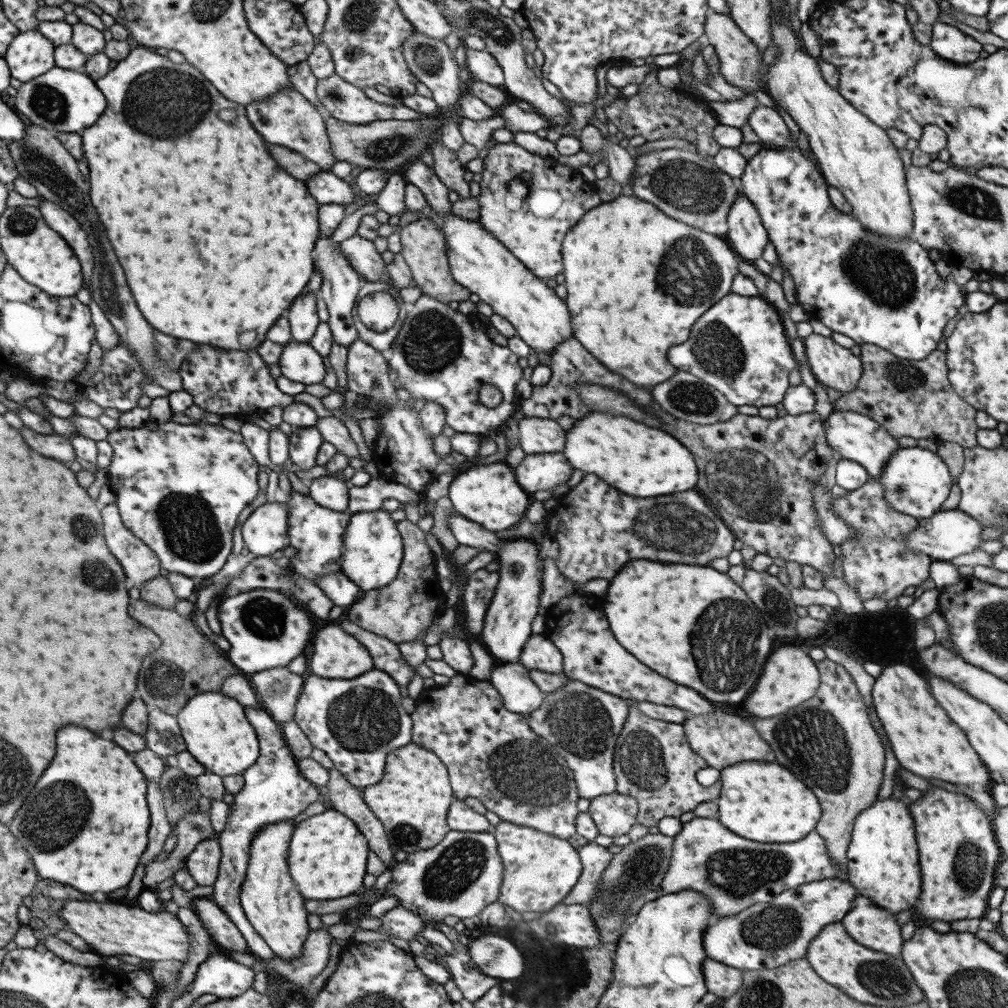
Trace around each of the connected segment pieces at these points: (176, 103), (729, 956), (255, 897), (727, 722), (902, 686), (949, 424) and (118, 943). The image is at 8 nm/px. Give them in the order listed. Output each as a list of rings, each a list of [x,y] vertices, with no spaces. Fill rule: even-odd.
[[[136,47],[128,56],[113,67],[102,78],[95,81],[97,87],[106,97],[106,111],[96,122],[81,133],[83,155],[90,164],[90,184],[92,184],[92,204],[108,232],[108,240],[116,248],[116,256],[126,272],[128,286],[134,294],[138,308],[144,318],[160,332],[180,340],[192,340],[196,344],[212,344],[230,350],[242,350],[238,346],[238,334],[254,330],[256,344],[264,342],[266,332],[274,326],[274,322],[282,316],[282,312],[292,304],[292,300],[305,290],[315,271],[312,248],[315,248],[319,237],[317,200],[306,189],[305,182],[297,180],[288,172],[284,172],[276,160],[268,154],[264,140],[250,126],[245,107],[222,96],[216,87],[204,78],[204,75],[190,63],[176,64],[167,56],[156,53],[149,47]],[[220,110],[236,110],[238,118],[234,124],[220,120]]]
[[[830,878],[816,880],[781,892],[770,902],[753,904],[738,914],[714,919],[703,934],[705,953],[708,958],[728,966],[734,966],[741,971],[752,971],[768,968],[778,968],[790,960],[806,958],[806,948],[816,938],[817,934],[826,926],[840,922],[845,914],[852,908],[857,890],[847,880]]]
[[[294,819],[262,826],[252,839],[248,870],[240,893],[240,904],[254,930],[268,946],[285,961],[301,955],[304,941],[309,935],[305,898],[292,882],[288,870],[289,846],[295,829]]]
[[[712,714],[704,718],[692,716],[686,718],[686,723],[682,726],[692,750],[699,754],[708,766],[716,770],[722,770],[738,762],[750,762],[750,760],[774,762],[772,748],[758,736],[756,728],[752,728],[738,716],[730,716],[730,714]]]
[[[906,664],[888,666],[875,678],[871,694],[890,746],[906,770],[924,778],[938,778],[952,784],[974,786],[976,782],[990,790],[993,782],[986,765],[980,762],[978,754],[968,744],[966,734],[936,702],[924,676]]]
[[[861,345],[859,357],[862,363],[862,387],[859,391],[843,394],[834,402],[834,411],[851,410],[865,414],[896,438],[901,436],[911,436],[916,440],[931,438],[937,440],[938,443],[954,442],[963,446],[964,449],[977,445],[977,430],[979,429],[975,421],[977,410],[952,389],[948,374],[947,351],[936,349],[924,360],[905,360],[879,346]]]
[[[66,900],[61,908],[60,916],[65,920],[66,928],[82,937],[96,952],[107,958],[117,954],[128,954],[136,956],[141,960],[150,960],[150,962],[176,960],[177,962],[186,962],[191,953],[191,938],[189,930],[186,930],[185,924],[175,915],[166,909],[150,912],[142,907],[124,901],[112,902],[84,902],[84,900]]]

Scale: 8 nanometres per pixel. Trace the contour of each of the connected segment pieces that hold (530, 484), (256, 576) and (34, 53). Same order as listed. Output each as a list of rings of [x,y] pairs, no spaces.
[[[563,451],[557,453],[528,454],[522,462],[514,468],[516,480],[519,485],[529,494],[538,492],[538,490],[554,491],[560,484],[569,482],[574,471],[573,466],[564,456]]]
[[[256,557],[242,572],[231,578],[231,581],[226,583],[226,588],[220,592],[215,598],[212,604],[205,611],[206,619],[208,620],[209,627],[213,631],[213,636],[221,634],[221,624],[218,620],[218,604],[220,604],[223,598],[228,596],[228,591],[238,591],[238,593],[250,592],[256,589],[269,589],[272,591],[279,591],[283,596],[289,597],[294,600],[300,606],[303,606],[308,612],[317,619],[320,624],[329,622],[329,614],[334,604],[324,595],[317,585],[311,580],[304,578],[302,575],[296,574],[291,571],[288,567],[283,568],[279,566],[272,557]]]
[[[38,30],[19,32],[6,49],[4,58],[11,76],[28,82],[55,66],[55,46]]]

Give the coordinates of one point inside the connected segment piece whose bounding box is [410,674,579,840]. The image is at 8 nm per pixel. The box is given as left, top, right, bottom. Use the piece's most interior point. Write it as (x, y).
(491, 753)

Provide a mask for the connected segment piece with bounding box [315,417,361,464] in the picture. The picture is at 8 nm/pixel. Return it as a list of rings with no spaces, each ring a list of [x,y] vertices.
[[[317,417],[315,424],[321,432],[324,441],[333,444],[337,452],[350,458],[355,464],[361,464],[361,454],[358,445],[352,440],[348,427],[336,417]]]

